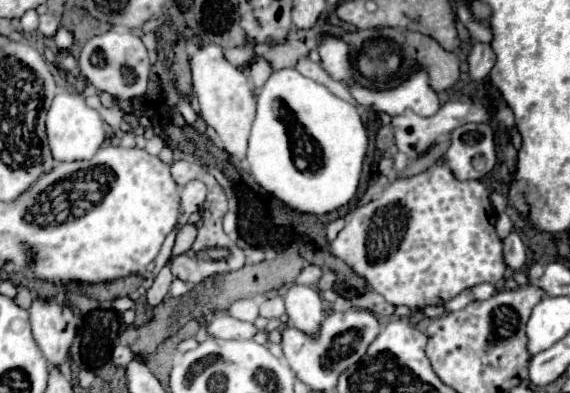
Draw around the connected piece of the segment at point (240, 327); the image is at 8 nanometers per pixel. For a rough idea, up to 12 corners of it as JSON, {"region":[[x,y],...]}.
{"region":[[216,316],[206,326],[210,336],[252,340],[254,324]]}

